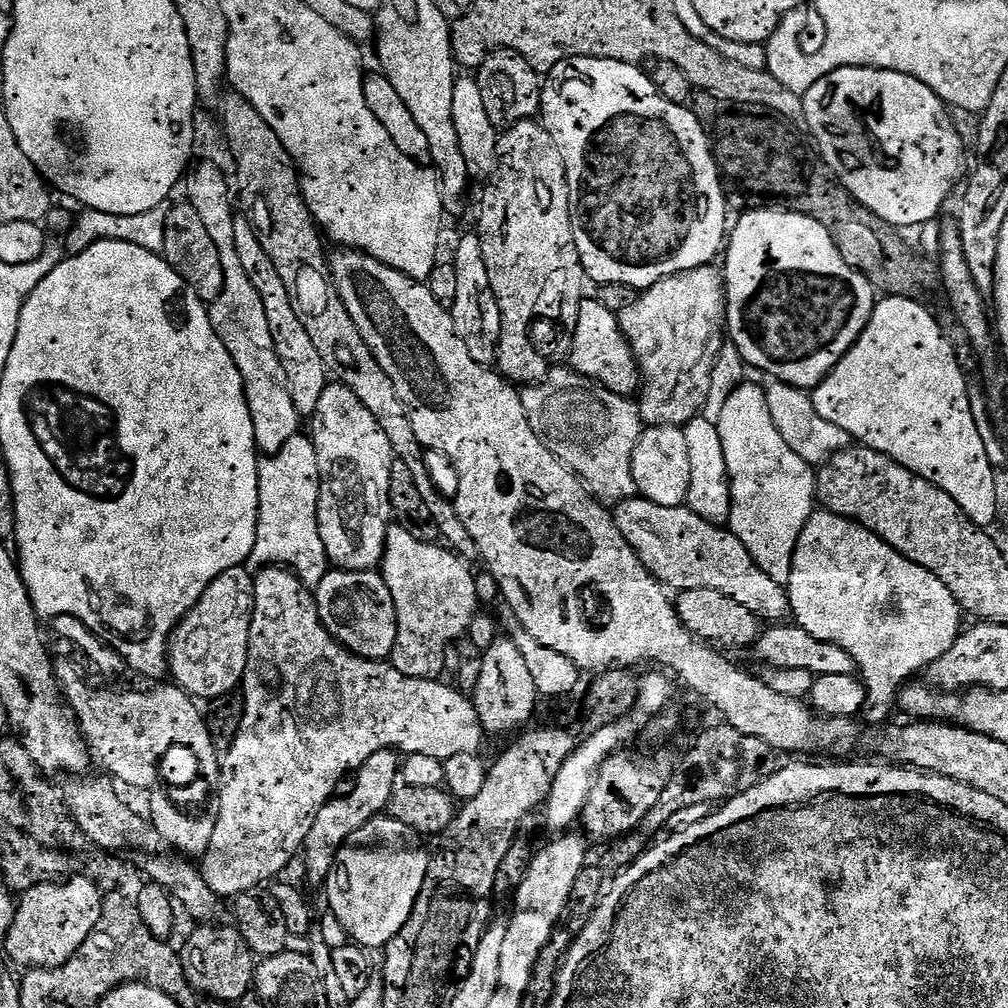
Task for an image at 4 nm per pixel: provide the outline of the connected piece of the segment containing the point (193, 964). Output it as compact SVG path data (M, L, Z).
M197 926L193 936L179 952L180 961L182 962L182 970L186 970L186 982L190 982L190 986L197 994L209 1000L221 1000L232 1006L240 1001L246 993L253 991L258 960L252 955L250 946L246 946L242 934L235 926L216 927L220 926Z

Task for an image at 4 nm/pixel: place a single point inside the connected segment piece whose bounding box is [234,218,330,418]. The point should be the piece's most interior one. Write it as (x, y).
(306, 376)

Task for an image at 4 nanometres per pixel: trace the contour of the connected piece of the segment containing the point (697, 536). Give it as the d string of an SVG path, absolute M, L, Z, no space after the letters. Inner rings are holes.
M643 498L619 501L614 515L622 538L630 542L634 554L653 578L677 593L686 590L719 590L726 598L746 606L761 622L784 622L789 619L788 589L774 582L750 558L750 550L727 527L712 524L687 506L658 506Z

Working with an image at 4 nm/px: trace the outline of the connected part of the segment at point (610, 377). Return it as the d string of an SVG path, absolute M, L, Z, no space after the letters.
M585 298L580 302L578 322L572 335L570 366L578 374L619 396L631 397L642 383L632 347L622 334L617 313L606 310L606 306L595 298Z

